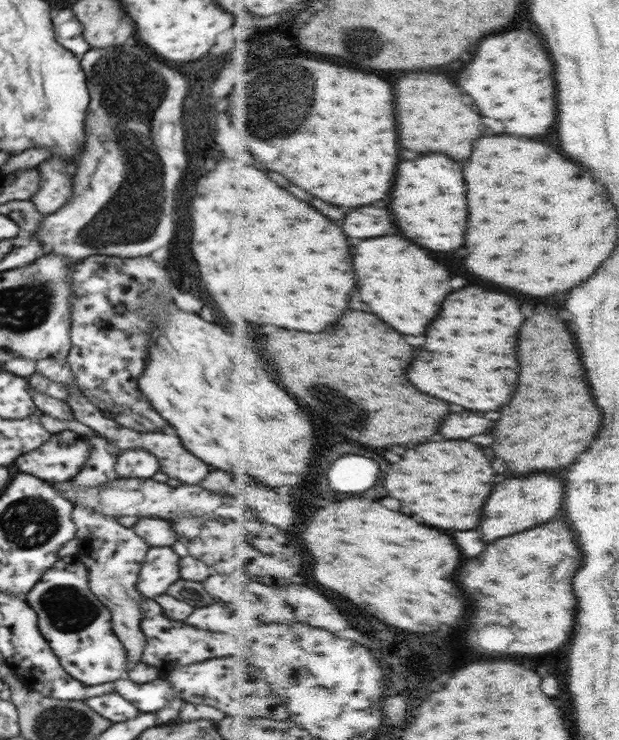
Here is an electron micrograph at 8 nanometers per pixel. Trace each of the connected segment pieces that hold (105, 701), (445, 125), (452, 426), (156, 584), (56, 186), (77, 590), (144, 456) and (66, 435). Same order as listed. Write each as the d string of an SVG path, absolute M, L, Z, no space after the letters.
M115 692L95 696L85 702L94 712L111 720L113 723L132 720L141 713L136 706L130 704L130 702L122 698L122 696L118 696Z
M408 74L398 82L398 126L402 144L416 152L446 152L456 160L472 158L476 140L486 134L484 116L462 100L462 90L444 74Z
M458 408L456 412L452 412L450 420L444 424L442 432L446 438L454 440L462 440L462 438L472 438L478 434L486 434L490 430L490 420L478 412L466 410L466 408Z
M150 547L136 583L146 598L156 598L180 579L180 557L172 547Z
M54 158L50 162L42 162L38 168L42 172L42 180L31 202L34 202L36 211L47 215L60 210L70 200L77 164L64 164Z
M57 562L23 597L38 616L42 637L72 679L96 686L126 678L134 666L127 662L126 649L112 631L112 613L89 589L86 565Z
M146 450L121 452L114 470L120 478L150 479L159 470L158 459Z
M60 432L52 436L42 448L32 450L16 460L20 472L28 472L48 482L72 481L74 474L84 468L90 444L84 442L76 432Z

